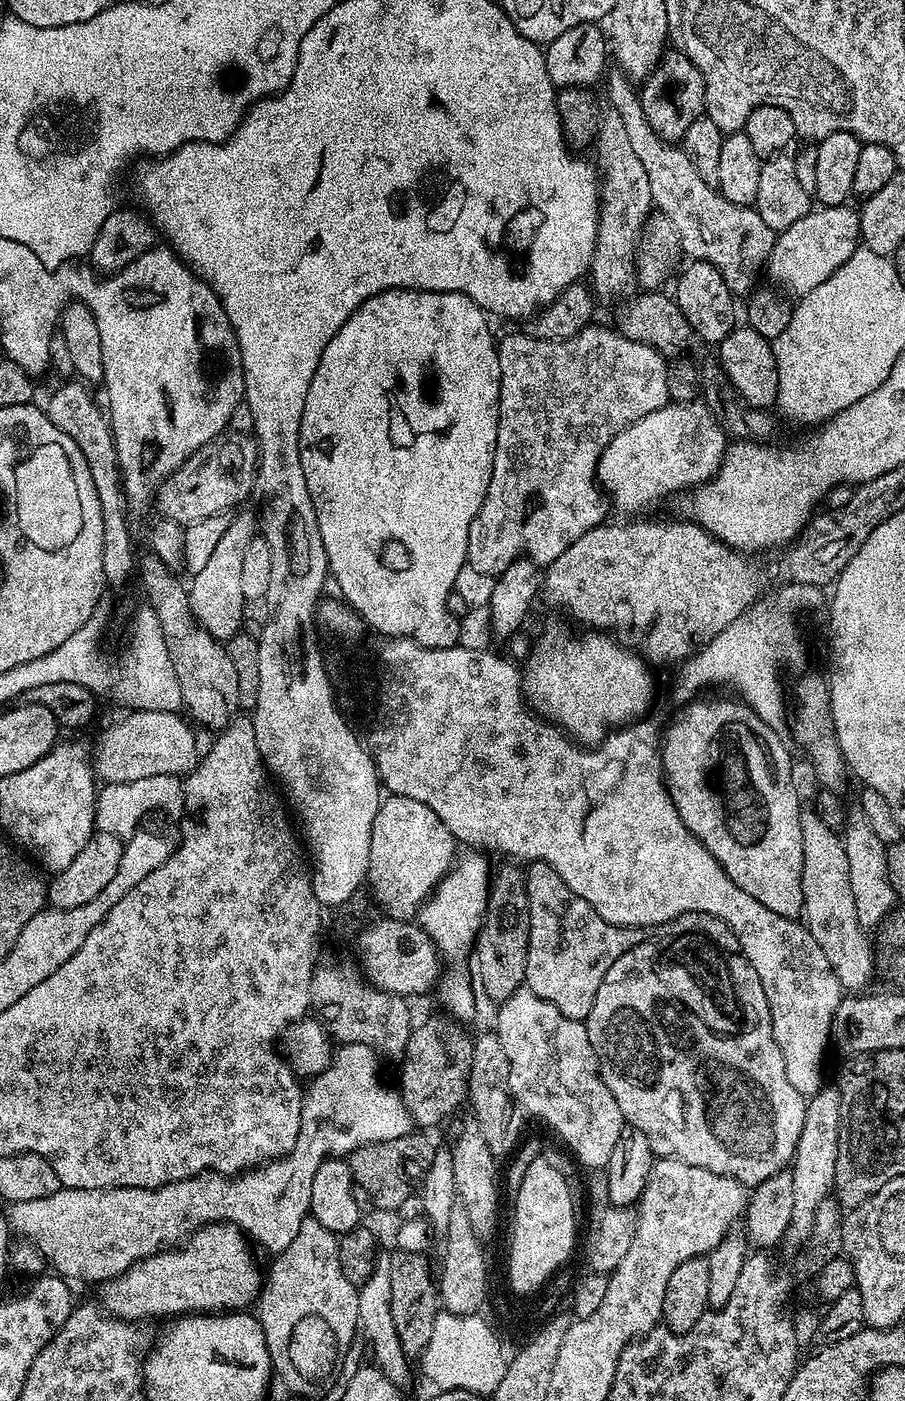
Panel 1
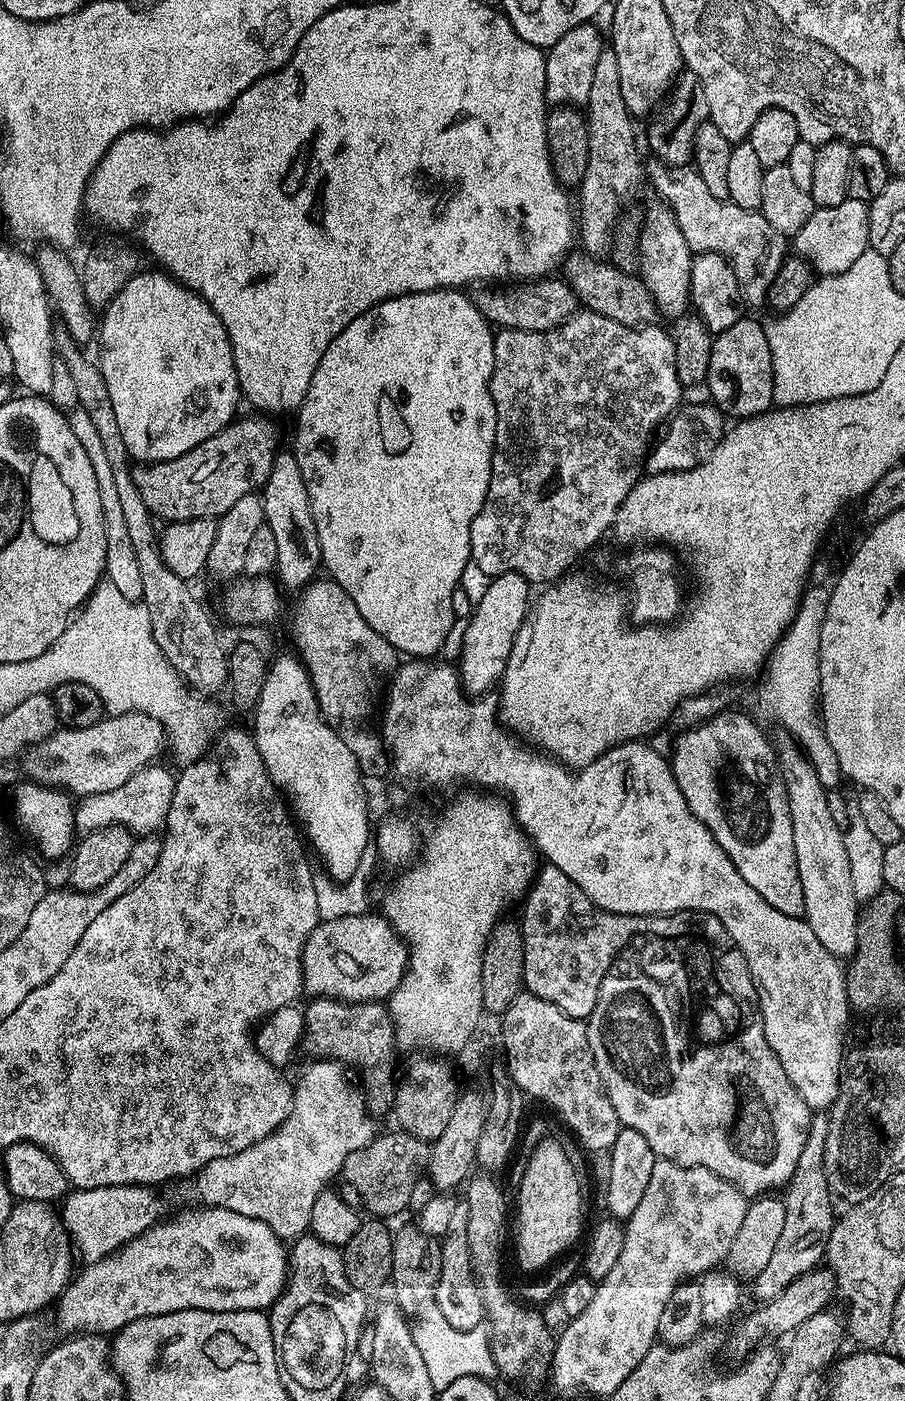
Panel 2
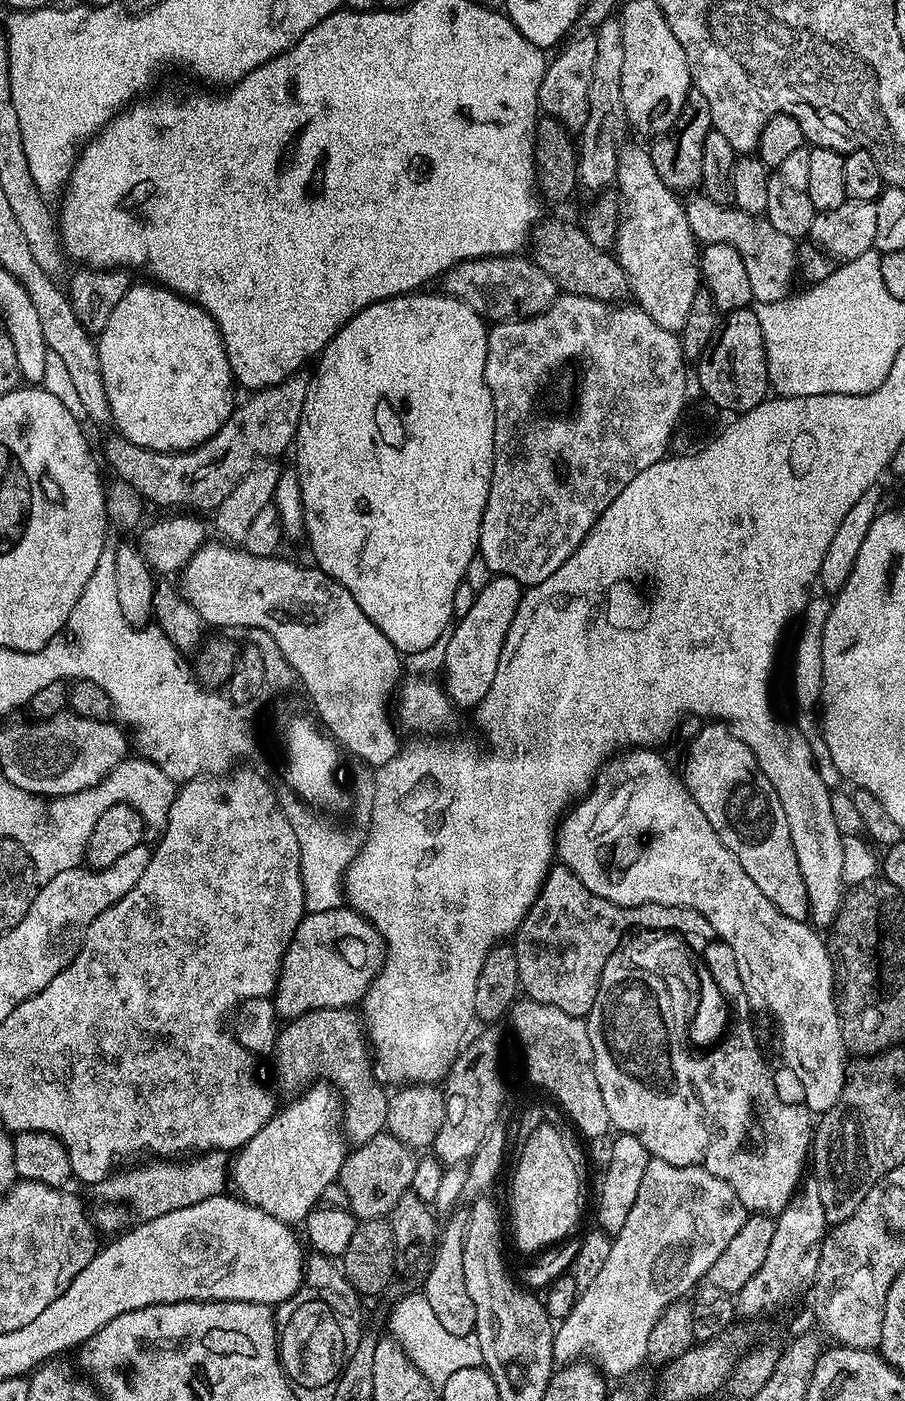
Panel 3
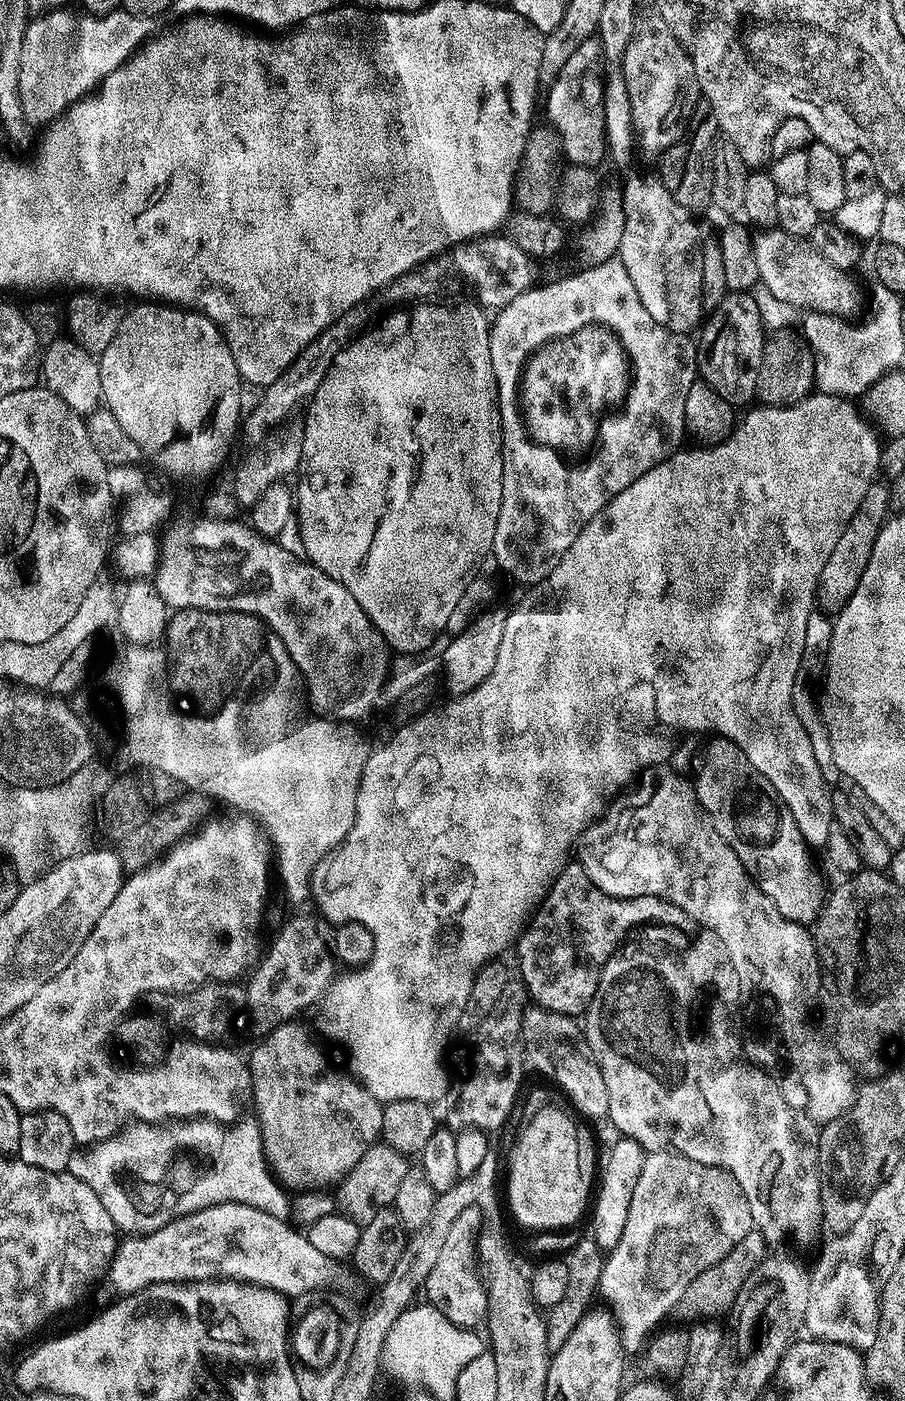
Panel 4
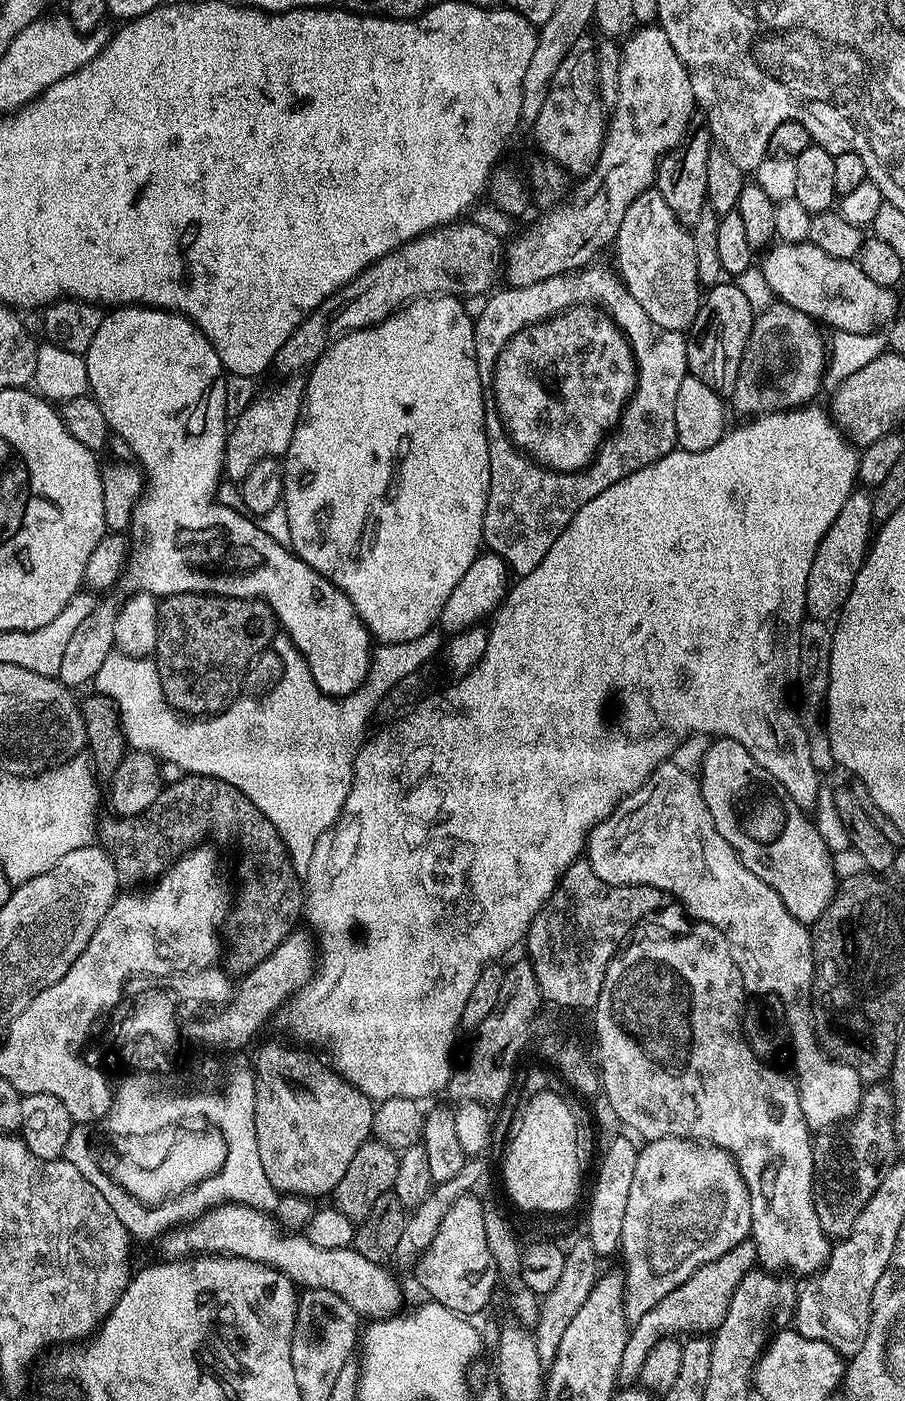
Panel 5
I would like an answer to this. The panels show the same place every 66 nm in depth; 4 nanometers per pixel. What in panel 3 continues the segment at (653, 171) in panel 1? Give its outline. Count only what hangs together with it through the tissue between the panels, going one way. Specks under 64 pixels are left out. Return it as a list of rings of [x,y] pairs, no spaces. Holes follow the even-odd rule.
[[[703,194],[696,195],[691,197],[692,201],[688,200],[684,204],[686,218],[696,240],[701,245],[726,242],[734,246],[738,254],[742,254],[746,278],[750,278],[750,290],[756,304],[769,304],[784,299],[781,293],[787,287],[787,275],[792,270],[792,256],[797,250],[797,241],[782,234],[782,230],[774,230],[774,226],[770,226],[763,215],[751,216],[741,208],[719,204]]]

